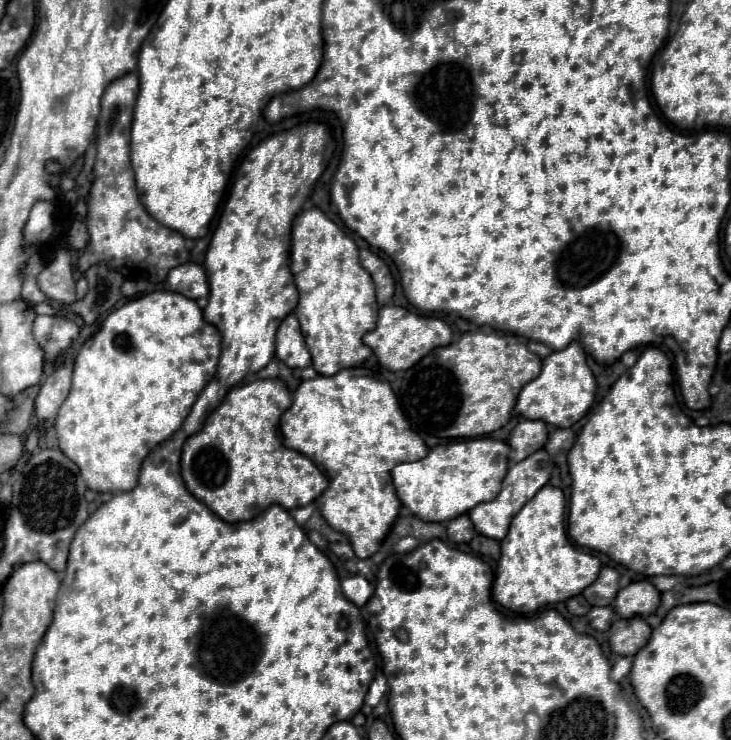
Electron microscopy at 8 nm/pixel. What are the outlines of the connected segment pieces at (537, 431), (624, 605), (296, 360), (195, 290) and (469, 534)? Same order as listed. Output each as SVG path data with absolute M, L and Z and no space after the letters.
M523 419L511 431L509 461L511 463L523 461L525 457L533 455L533 451L543 449L545 443L547 443L547 425L541 423L541 421Z
M635 581L621 589L615 597L615 613L623 619L647 617L655 613L661 593L649 581Z
M289 313L279 329L277 329L277 357L287 365L287 367L311 367L311 355L305 345L305 337L301 335L299 323L295 313Z
M185 263L169 271L167 277L169 289L175 293L181 293L189 299L199 299L209 295L209 285L207 285L207 275L205 271L195 265L195 263Z
M459 515L457 519L449 521L447 535L449 535L449 541L453 541L453 543L469 543L475 537L471 519L467 515Z

